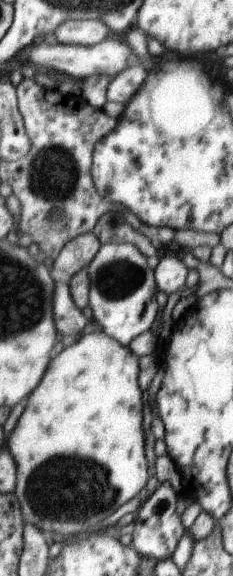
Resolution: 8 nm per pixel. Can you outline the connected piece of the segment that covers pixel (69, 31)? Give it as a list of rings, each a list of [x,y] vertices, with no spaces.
[[[67,19],[53,31],[53,41],[61,44],[89,46],[103,41],[108,27],[99,20]]]

